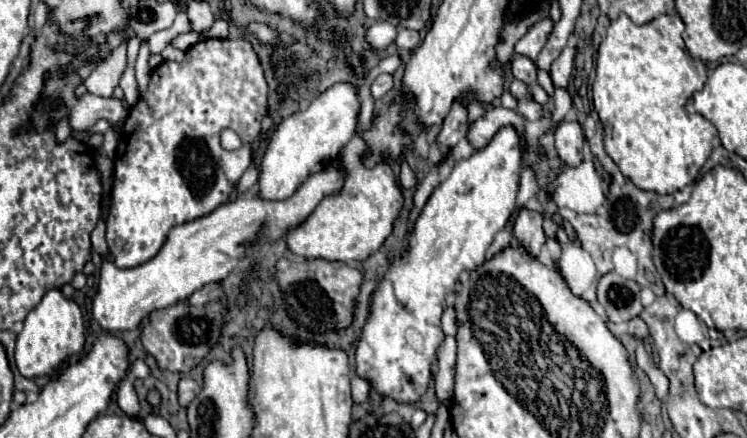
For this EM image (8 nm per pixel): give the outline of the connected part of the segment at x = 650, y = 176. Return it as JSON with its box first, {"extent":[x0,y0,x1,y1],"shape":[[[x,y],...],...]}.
{"extent":[591,15,721,195],"shape":[[[619,15],[619,19],[609,25],[605,39],[599,45],[599,53],[597,53],[597,77],[595,77],[595,83],[593,83],[591,89],[595,111],[599,113],[599,119],[601,119],[603,129],[605,129],[605,151],[607,151],[607,155],[617,163],[617,167],[621,169],[621,173],[625,177],[629,177],[639,189],[653,191],[653,193],[659,193],[659,195],[671,195],[671,193],[683,189],[685,185],[691,185],[697,179],[697,175],[699,175],[703,163],[707,161],[707,157],[711,155],[716,146],[721,145],[715,125],[711,121],[707,121],[705,117],[701,117],[701,115],[689,115],[687,109],[685,109],[687,99],[705,85],[705,81],[707,81],[707,67],[705,67],[703,61],[693,59],[689,55],[689,51],[685,49],[685,43],[683,43],[683,37],[681,37],[683,29],[685,29],[685,25],[679,19],[679,15],[661,15],[655,21],[645,23],[645,25],[635,25],[627,15]]]}

